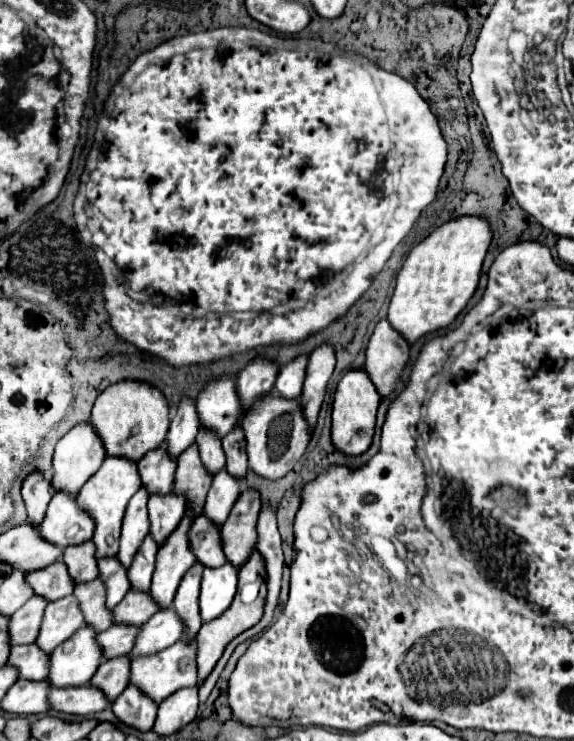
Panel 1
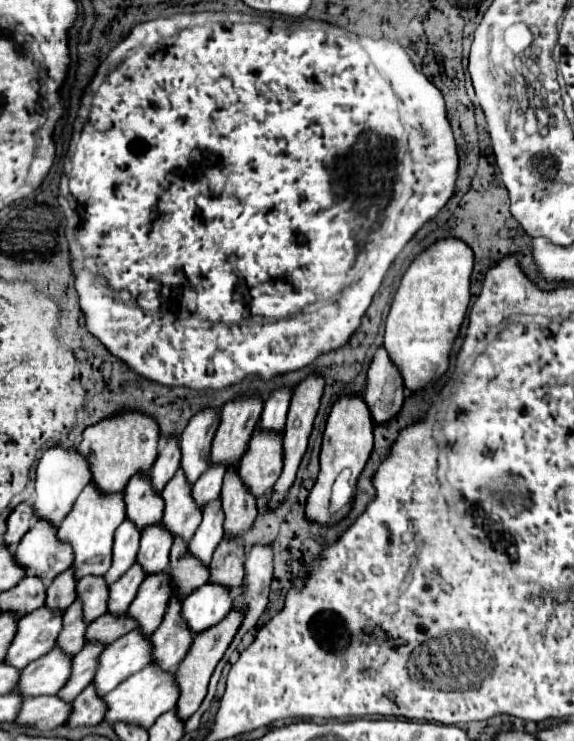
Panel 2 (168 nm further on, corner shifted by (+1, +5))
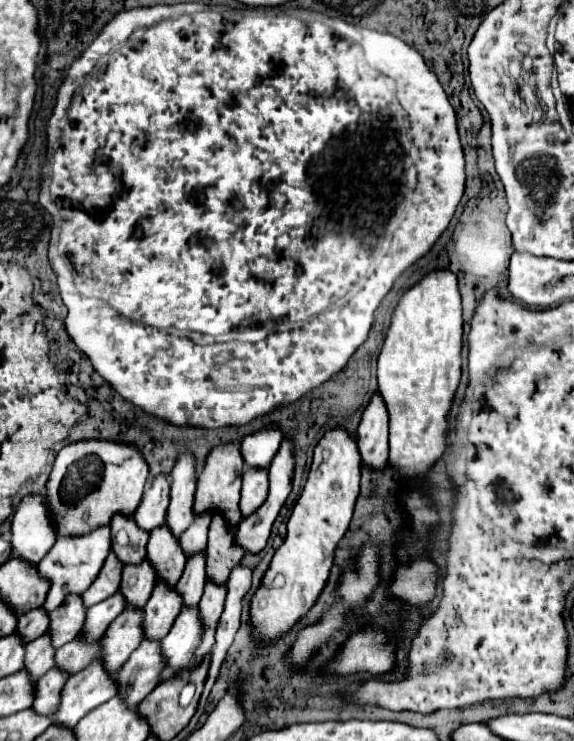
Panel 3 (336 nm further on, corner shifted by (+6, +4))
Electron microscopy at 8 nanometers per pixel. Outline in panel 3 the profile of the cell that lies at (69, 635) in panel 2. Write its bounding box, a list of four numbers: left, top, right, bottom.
[25,632,55,678]

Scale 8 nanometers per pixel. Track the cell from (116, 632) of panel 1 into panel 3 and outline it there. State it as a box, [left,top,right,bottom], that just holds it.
[33,666,69,716]

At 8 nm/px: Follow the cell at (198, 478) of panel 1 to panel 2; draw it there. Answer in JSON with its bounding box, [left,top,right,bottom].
[162,469,202,543]

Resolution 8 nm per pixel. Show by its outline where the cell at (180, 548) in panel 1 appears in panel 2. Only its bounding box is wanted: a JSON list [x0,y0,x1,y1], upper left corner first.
[128,571,170,637]

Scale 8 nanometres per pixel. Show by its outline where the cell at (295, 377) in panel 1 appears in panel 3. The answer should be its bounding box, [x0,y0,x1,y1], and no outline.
[241,422,283,468]

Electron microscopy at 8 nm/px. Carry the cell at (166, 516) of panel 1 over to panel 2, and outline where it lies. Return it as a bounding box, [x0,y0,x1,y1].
[136,523,172,575]

